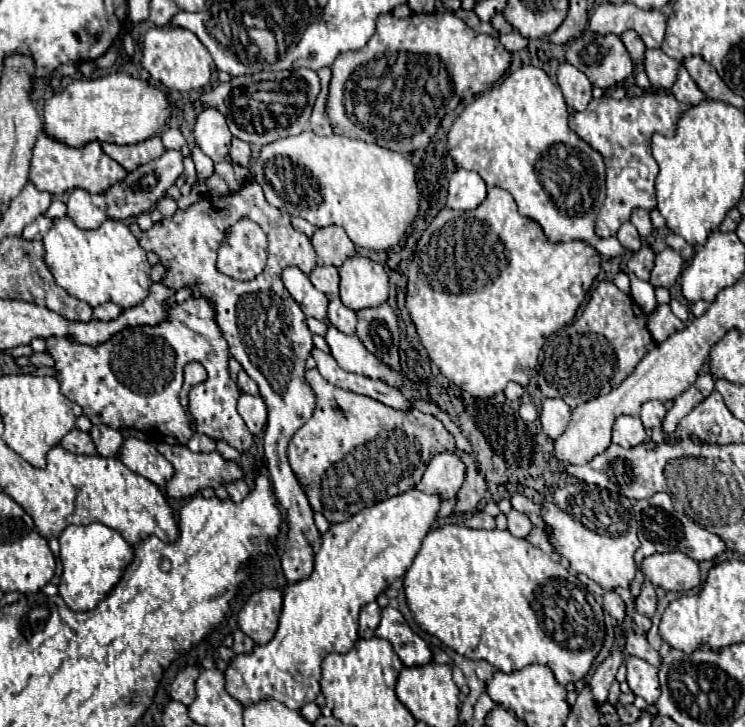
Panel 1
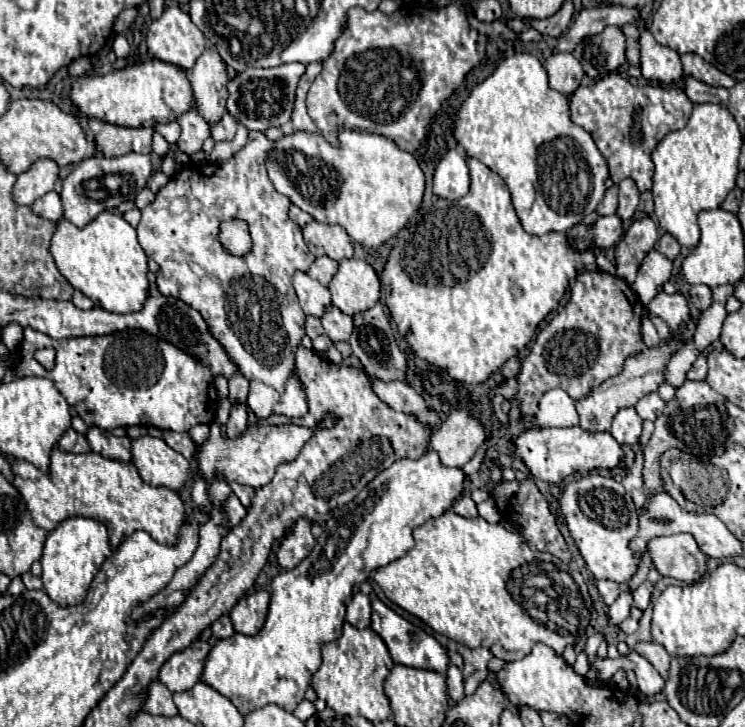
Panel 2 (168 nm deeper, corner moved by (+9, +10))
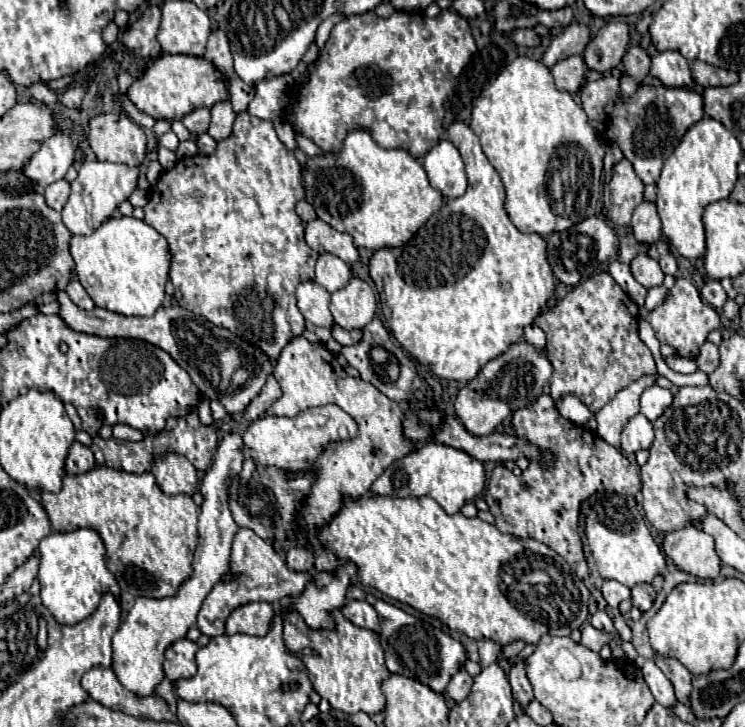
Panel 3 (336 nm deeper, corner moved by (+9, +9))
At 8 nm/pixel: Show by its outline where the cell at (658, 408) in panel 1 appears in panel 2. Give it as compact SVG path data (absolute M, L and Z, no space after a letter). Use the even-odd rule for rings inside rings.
M648 393L646 397L642 397L638 403L636 403L636 413L642 417L642 419L650 419L654 421L662 409L666 407L666 403L660 399L658 393Z

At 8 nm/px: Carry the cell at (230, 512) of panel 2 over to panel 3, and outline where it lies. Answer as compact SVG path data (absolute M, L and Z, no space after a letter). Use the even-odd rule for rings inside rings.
M240 528L234 544L232 544L232 558L230 558L230 572L232 580L230 582L218 582L212 592L206 596L202 602L202 608L198 612L198 630L210 638L222 636L226 618L230 612L242 604L254 602L254 600L270 600L270 604L278 602L290 602L290 598L298 598L302 590L314 580L310 572L292 572L288 570L286 562L276 554L274 546L258 538L252 530Z

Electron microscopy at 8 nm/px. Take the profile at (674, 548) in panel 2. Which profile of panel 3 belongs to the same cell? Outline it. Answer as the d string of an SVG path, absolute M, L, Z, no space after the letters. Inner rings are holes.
M686 526L686 528L680 528L676 532L666 534L662 548L664 548L664 554L680 570L684 570L688 574L694 574L698 578L718 578L718 574L720 574L720 558L718 558L716 548L714 548L714 538L696 526Z

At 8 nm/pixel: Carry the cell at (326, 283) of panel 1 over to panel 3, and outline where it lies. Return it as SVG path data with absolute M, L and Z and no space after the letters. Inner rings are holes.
M320 254L318 262L316 262L316 278L314 282L320 284L322 288L326 288L330 294L340 290L342 286L346 286L346 282L352 278L352 270L346 262L342 262L338 256L334 254Z

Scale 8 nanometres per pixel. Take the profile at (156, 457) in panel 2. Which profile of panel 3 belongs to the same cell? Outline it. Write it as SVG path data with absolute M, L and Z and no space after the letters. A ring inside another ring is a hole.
M166 454L152 466L152 474L158 480L158 486L164 494L188 494L192 496L198 490L198 472L196 468L178 454Z

